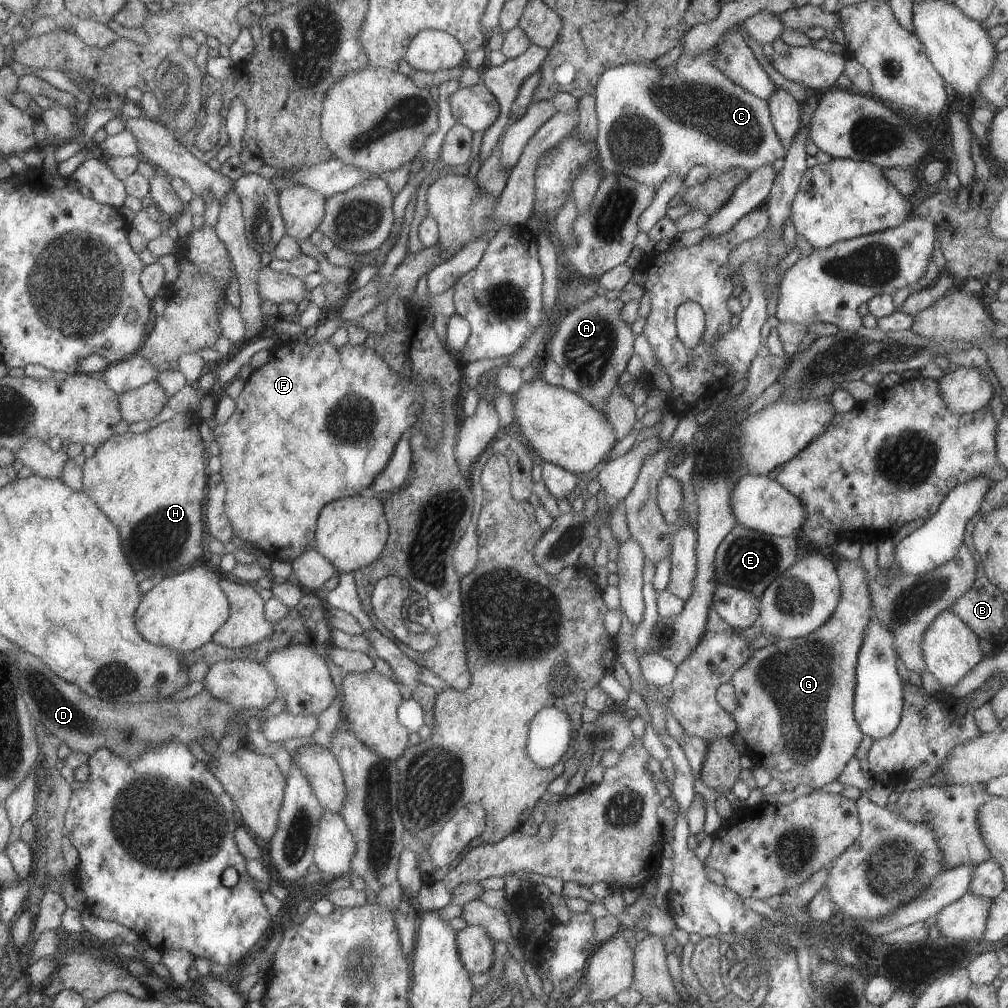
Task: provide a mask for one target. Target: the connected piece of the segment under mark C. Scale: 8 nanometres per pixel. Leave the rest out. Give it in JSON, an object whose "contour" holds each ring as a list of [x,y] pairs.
{"contour":[[[715,46],[711,48],[703,48],[701,54],[691,54],[691,52],[681,52],[679,58],[677,58],[675,65],[667,65],[660,60],[655,65],[652,62],[637,62],[637,64],[621,64],[605,70],[599,76],[596,84],[596,90],[593,94],[595,98],[595,111],[597,116],[597,137],[595,143],[597,146],[597,155],[600,161],[600,166],[607,174],[621,174],[637,184],[643,184],[643,186],[655,186],[659,188],[661,182],[668,176],[675,174],[677,177],[685,177],[688,171],[696,165],[703,165],[708,171],[717,170],[717,172],[725,172],[729,168],[743,168],[745,171],[753,171],[755,168],[761,168],[761,166],[771,165],[774,160],[784,159],[786,156],[785,147],[779,142],[773,126],[770,120],[769,106],[765,100],[760,100],[743,90],[741,86],[733,84],[727,76],[723,76],[713,64],[713,52],[715,52]]]}

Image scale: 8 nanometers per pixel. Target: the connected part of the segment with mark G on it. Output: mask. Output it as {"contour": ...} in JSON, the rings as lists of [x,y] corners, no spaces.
{"contour":[[[840,558],[836,572],[841,598],[825,624],[797,640],[775,640],[760,650],[754,650],[745,664],[731,674],[733,700],[737,704],[730,715],[735,720],[735,733],[744,740],[744,755],[749,757],[753,765],[763,767],[771,779],[781,784],[820,789],[824,784],[835,781],[843,772],[845,764],[855,755],[863,738],[855,722],[852,705],[857,654],[869,624],[869,592],[860,559],[849,561]]]}

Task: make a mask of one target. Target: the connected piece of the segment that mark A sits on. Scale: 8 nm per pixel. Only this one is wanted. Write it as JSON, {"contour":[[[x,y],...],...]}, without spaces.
{"contour":[[[597,293],[570,308],[563,318],[558,319],[557,328],[545,347],[544,356],[561,369],[561,387],[581,396],[599,412],[603,412],[620,374],[630,369],[629,360],[634,354],[633,332],[619,316],[623,306],[615,294]]]}

